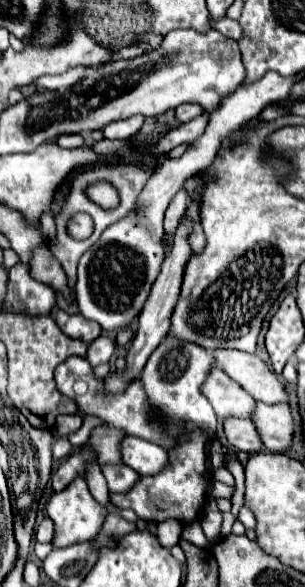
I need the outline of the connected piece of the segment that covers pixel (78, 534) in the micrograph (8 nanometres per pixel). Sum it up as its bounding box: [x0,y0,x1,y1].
[48,478,108,548]

